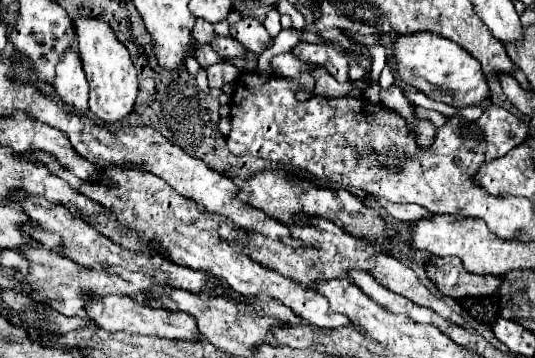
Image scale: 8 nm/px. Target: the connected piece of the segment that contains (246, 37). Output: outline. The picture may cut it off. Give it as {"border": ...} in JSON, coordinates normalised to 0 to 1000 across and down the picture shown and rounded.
{"border":[[[454,47],[447,64],[428,75],[428,92],[439,115],[447,115],[454,131],[462,131],[477,154],[488,154],[495,137],[503,137],[507,98],[492,75],[492,64],[477,47]]]}

